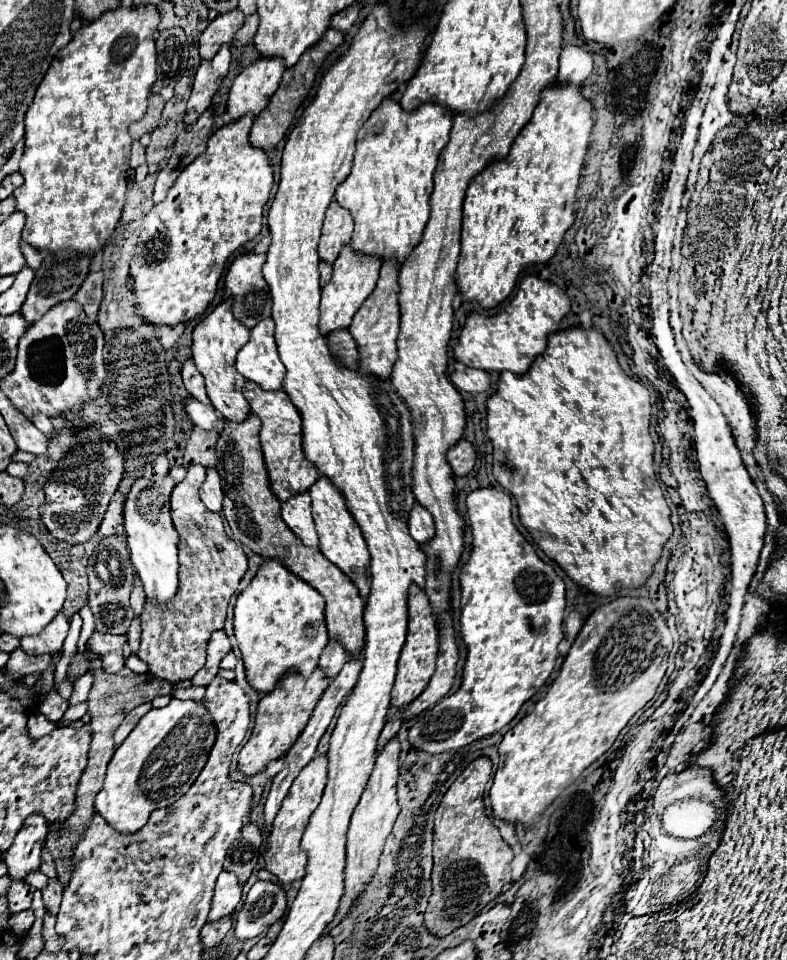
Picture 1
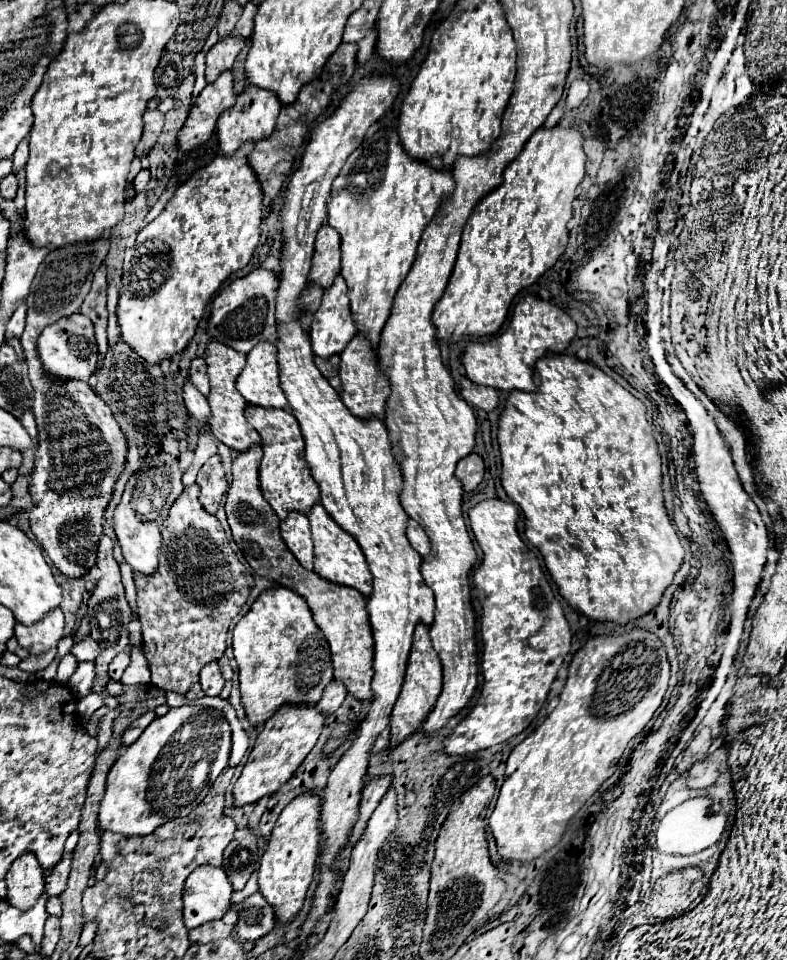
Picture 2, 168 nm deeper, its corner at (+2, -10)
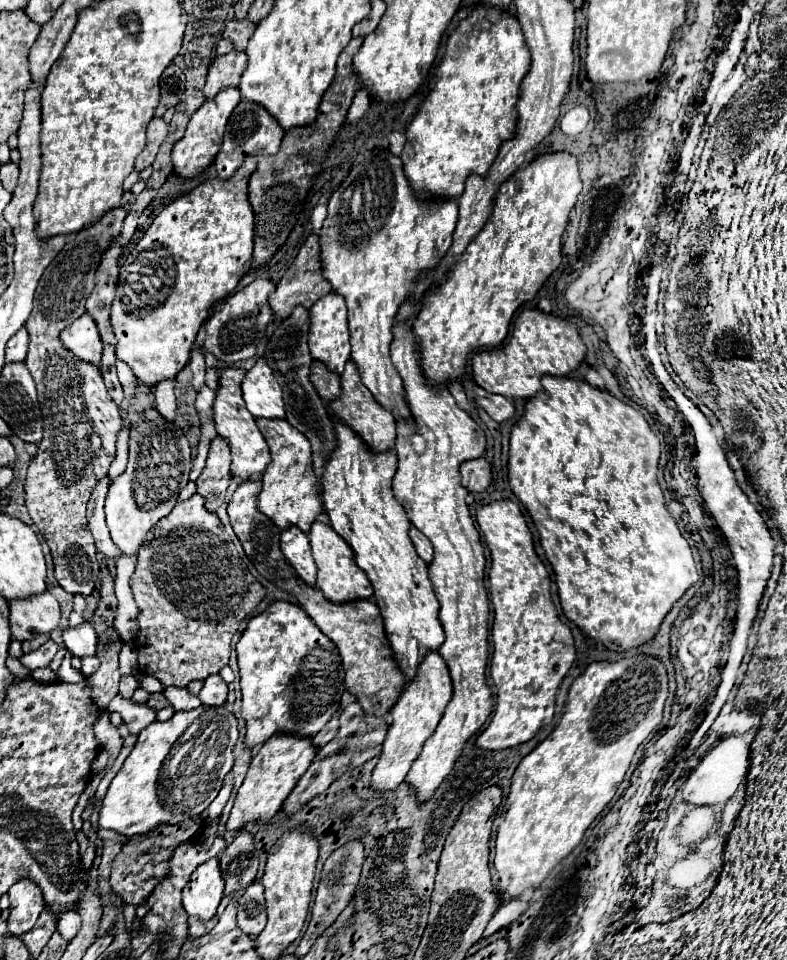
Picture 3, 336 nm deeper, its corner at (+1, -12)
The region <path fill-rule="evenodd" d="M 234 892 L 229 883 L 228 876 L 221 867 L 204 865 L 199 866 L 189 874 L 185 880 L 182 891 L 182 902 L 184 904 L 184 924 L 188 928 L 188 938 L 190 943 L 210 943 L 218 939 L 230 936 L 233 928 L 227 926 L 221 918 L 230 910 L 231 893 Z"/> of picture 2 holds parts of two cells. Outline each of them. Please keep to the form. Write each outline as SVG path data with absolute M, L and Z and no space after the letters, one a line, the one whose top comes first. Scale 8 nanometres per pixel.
M210 865L195 868L185 880L182 891L184 924L188 931L223 918L231 908L232 892L223 868Z
M218 919L218 921L206 922L188 931L188 938L190 943L210 943L230 936L232 930L231 926L227 926L221 919Z

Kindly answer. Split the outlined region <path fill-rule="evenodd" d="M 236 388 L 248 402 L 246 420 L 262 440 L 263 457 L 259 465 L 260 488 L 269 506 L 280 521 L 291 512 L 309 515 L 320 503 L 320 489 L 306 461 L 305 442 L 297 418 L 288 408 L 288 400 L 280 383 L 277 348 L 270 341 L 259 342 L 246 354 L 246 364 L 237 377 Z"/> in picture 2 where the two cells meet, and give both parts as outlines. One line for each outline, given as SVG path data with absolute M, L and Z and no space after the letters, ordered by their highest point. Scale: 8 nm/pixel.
M270 341L259 342L246 354L246 364L237 377L236 388L248 405L261 406L263 409L288 408L288 400L280 383L276 345Z
M253 405L246 407L245 417L262 440L263 457L259 465L259 478L265 500L280 521L286 520L291 512L309 515L311 508L320 503L321 492L306 461L305 442L297 418L289 408L263 409Z

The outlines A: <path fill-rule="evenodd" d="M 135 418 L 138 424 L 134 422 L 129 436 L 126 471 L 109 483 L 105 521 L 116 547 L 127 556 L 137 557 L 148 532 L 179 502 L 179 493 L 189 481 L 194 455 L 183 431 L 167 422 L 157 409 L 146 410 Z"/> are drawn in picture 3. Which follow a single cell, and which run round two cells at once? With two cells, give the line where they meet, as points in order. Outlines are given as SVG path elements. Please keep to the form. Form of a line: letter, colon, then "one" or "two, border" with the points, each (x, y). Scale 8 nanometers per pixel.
A: one

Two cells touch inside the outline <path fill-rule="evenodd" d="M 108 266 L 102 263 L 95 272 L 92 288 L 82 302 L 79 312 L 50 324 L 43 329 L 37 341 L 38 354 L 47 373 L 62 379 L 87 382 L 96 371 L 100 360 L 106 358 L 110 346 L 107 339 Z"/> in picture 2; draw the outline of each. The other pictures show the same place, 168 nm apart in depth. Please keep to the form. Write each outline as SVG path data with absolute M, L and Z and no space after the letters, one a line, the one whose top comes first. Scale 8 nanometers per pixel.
M102 263L95 272L92 288L82 302L80 312L91 319L94 324L94 336L98 347L99 360L105 359L110 346L107 339L107 288L108 288L108 266Z
M81 312L50 324L43 329L37 341L38 354L47 373L62 379L75 379L87 382L100 362L94 336L94 324Z

